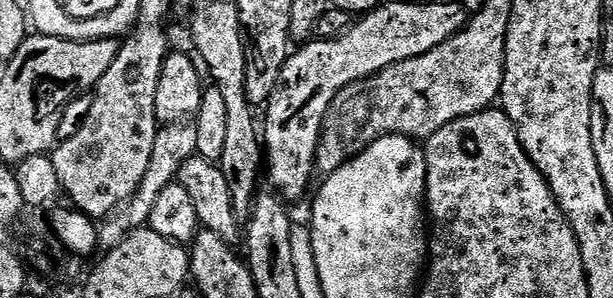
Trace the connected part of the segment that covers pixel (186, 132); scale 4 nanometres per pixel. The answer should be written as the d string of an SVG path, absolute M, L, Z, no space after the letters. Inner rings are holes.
M184 121L181 123L169 123L160 126L157 137L153 141L153 157L149 159L149 169L145 173L145 181L133 193L128 203L122 203L116 211L106 216L105 225L98 228L98 246L103 249L110 249L121 245L125 237L132 231L139 230L150 220L153 213L153 204L157 202L157 196L165 189L165 185L176 182L179 177L181 165L193 157L193 149L197 145L197 129L194 122Z

